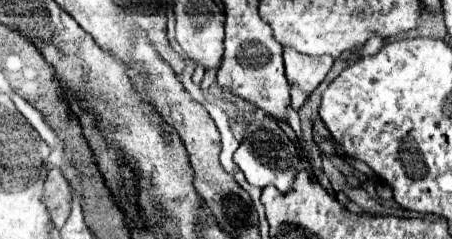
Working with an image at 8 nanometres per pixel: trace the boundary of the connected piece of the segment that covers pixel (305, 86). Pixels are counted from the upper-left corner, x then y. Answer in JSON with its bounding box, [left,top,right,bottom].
[285,48,333,110]

